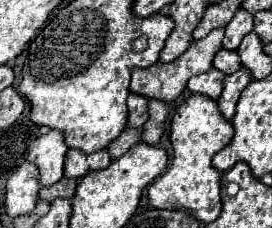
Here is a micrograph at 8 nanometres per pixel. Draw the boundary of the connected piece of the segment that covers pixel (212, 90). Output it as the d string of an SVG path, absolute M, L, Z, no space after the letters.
M211 68L209 72L205 74L199 74L199 76L193 76L187 84L187 88L191 92L197 92L197 94L207 94L209 98L219 98L219 92L223 92L223 80L225 80L225 74L219 72L217 68Z

